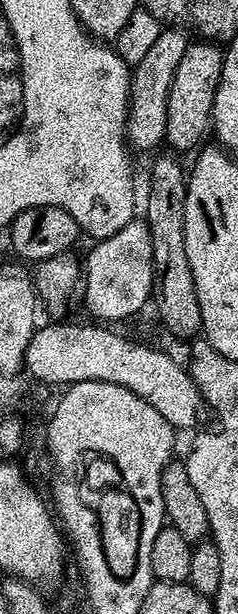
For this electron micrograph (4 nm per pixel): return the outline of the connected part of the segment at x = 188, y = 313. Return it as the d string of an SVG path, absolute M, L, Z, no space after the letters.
M176 154L161 155L149 167L149 196L145 199L143 221L149 226L151 253L153 254L152 306L157 306L161 323L177 339L192 340L201 331L201 310L199 293L195 293L195 277L191 277L191 265L187 262L187 241L185 240L185 185L187 171Z

